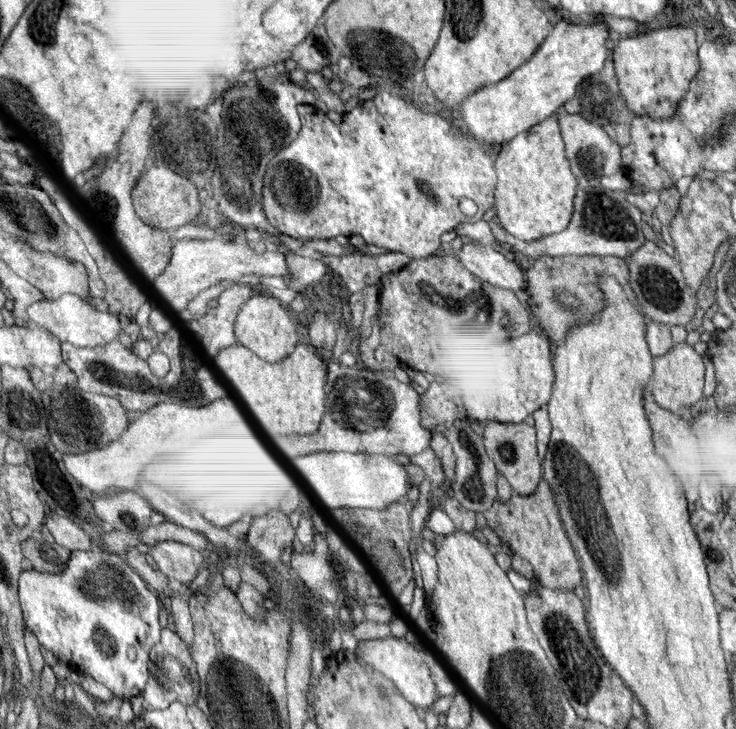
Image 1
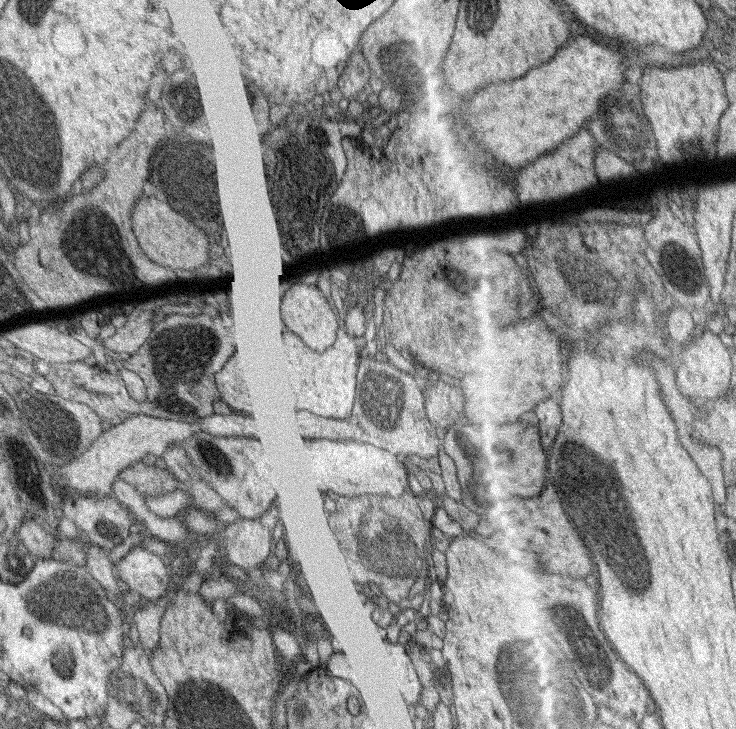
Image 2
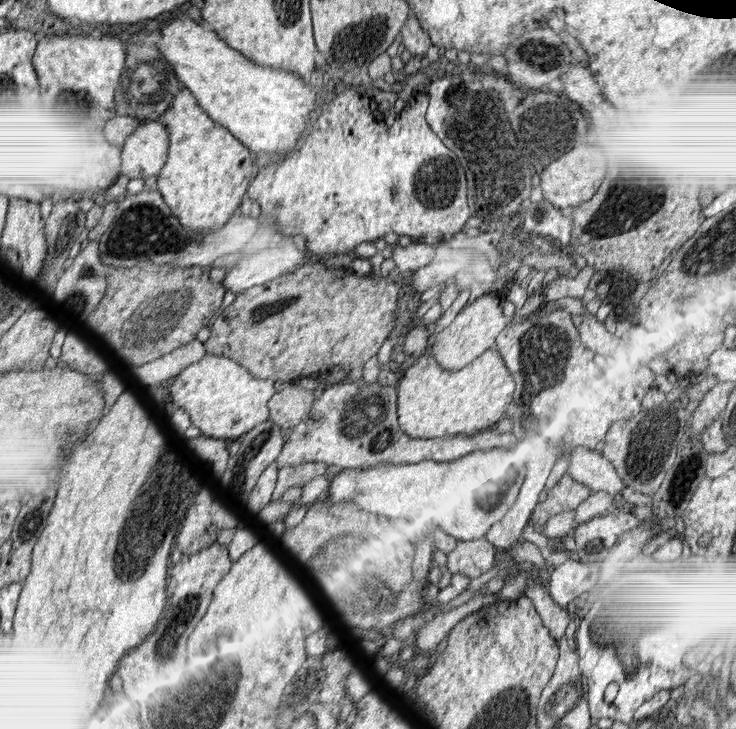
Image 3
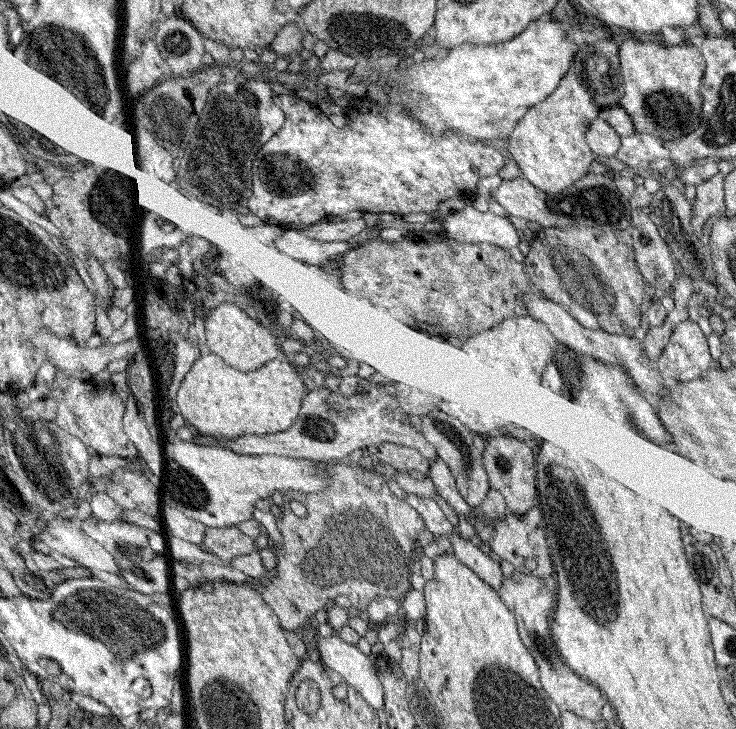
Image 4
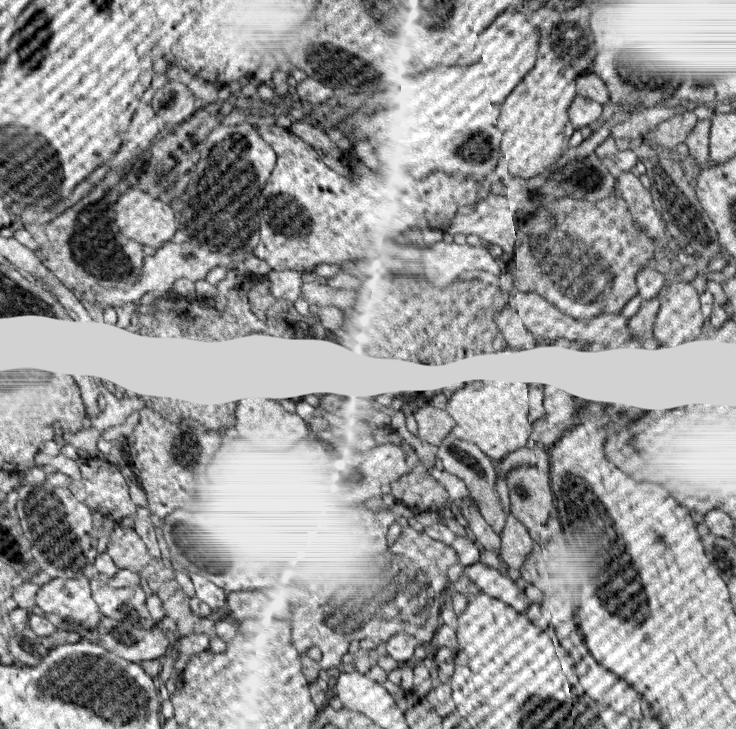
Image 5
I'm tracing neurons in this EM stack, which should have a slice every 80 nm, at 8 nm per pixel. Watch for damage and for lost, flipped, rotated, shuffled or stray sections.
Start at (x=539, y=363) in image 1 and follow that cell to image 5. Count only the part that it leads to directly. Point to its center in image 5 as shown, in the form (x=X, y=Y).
(x=493, y=414)

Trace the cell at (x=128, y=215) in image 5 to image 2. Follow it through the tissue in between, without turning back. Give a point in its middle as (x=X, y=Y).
(x=169, y=240)

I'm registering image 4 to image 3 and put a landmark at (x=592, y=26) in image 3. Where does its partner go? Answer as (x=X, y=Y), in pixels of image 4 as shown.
(x=139, y=14)

